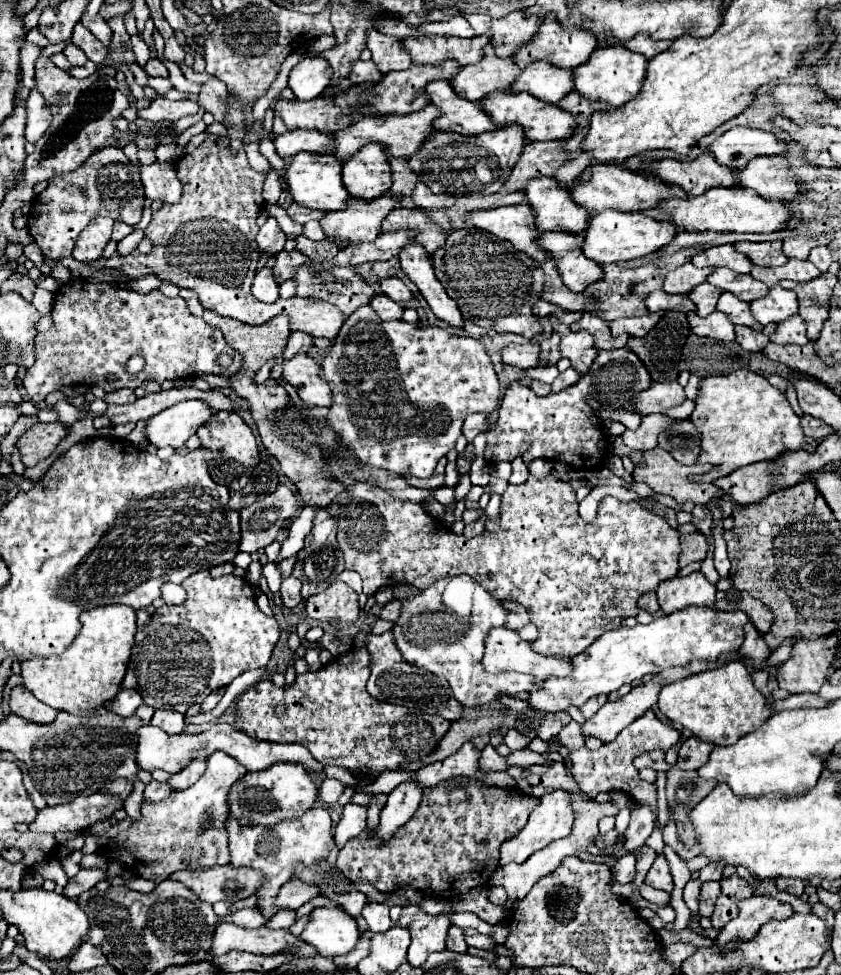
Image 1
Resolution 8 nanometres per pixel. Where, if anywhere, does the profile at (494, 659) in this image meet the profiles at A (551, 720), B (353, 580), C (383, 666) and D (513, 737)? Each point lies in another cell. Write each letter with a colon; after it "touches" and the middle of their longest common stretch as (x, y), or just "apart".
A: apart
B: apart
C: apart
D: apart

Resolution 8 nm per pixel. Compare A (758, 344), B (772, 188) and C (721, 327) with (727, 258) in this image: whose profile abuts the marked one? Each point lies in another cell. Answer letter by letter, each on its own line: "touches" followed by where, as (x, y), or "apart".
A: apart
B: apart
C: apart

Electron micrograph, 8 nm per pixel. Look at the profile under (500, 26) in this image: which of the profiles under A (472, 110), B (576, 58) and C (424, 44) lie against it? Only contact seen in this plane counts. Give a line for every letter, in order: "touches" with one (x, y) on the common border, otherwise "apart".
A: apart
B: touches (528, 42)
C: touches (485, 34)

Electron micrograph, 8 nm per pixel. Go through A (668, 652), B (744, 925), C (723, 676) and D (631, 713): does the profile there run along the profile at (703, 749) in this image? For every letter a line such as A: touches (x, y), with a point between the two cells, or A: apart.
A: apart
B: apart
C: touches (704, 740)
D: apart

